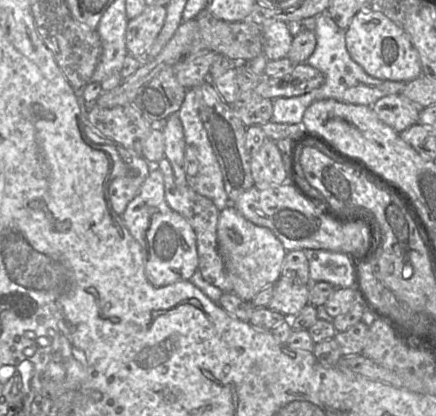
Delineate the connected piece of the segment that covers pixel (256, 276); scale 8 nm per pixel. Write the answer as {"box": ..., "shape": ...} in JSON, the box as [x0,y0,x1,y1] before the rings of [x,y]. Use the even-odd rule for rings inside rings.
{"box":[217,205,287,301],"shape":[[[234,205],[219,212],[217,224],[218,250],[226,273],[232,283],[232,293],[245,301],[251,301],[256,294],[281,277],[282,263],[287,254],[280,240],[273,232],[248,221]]]}

